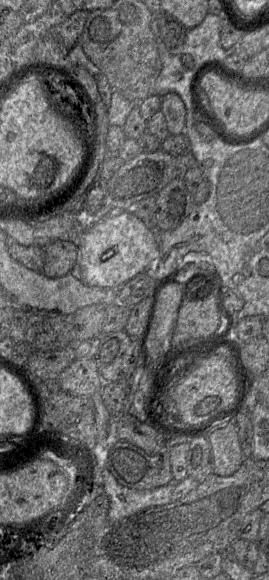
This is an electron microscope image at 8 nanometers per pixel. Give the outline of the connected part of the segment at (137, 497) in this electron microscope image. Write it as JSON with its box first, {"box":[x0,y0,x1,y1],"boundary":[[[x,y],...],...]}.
{"box":[102,468,175,522],"boundary":[[[102,468],[102,476],[102,493],[109,500],[107,516],[110,522],[119,522],[150,507],[172,502],[175,482],[152,489],[135,490],[120,485],[106,468]]]}

